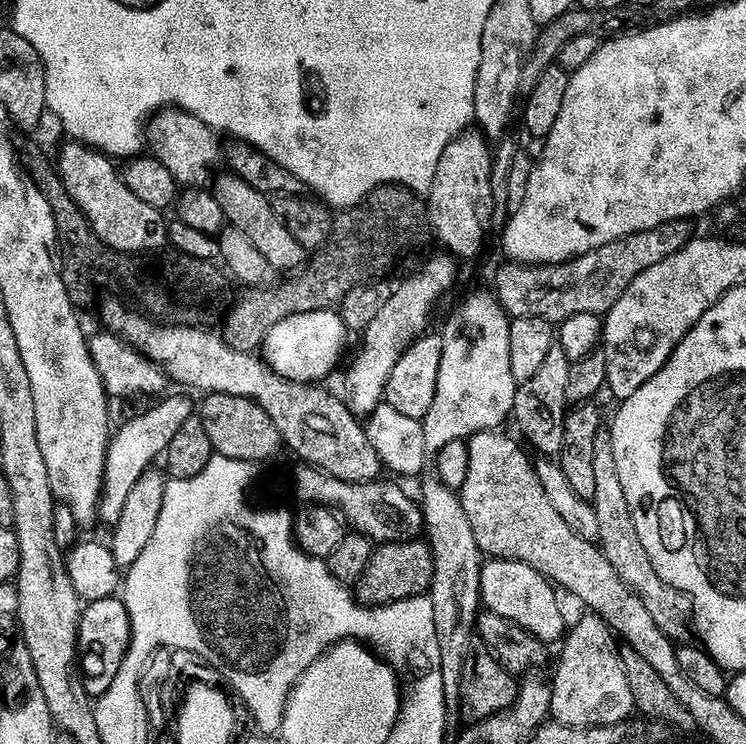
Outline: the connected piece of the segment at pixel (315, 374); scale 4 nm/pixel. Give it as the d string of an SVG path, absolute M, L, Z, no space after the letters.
M328 309L299 312L276 323L260 350L264 362L284 380L316 384L324 381L322 379L339 364L348 339L350 333L339 311Z

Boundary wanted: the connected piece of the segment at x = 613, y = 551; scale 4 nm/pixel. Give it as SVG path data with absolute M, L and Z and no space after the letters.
M601 430L594 442L594 471L598 473L598 487L594 490L592 505L594 514L598 514L598 530L600 538L598 547L604 557L618 570L618 578L642 598L646 610L650 610L650 618L658 622L658 626L673 642L684 642L690 636L690 617L692 606L687 596L661 578L658 570L654 570L654 562L650 562L650 554L646 554L646 546L642 546L642 538L638 538L638 526L634 526L634 518L630 514L630 502L626 502L626 490L622 490L622 478L618 478L618 462L614 458L614 442L611 431Z

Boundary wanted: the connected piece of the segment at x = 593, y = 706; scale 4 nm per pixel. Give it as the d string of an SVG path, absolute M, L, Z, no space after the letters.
M584 614L584 617L576 624L576 629L567 633L566 639L563 641L564 649L560 652L560 665L556 668L556 677L550 680L552 690L552 710L551 719L562 726L570 726L571 728L597 728L598 726L614 726L615 724L625 723L629 718L628 715L633 715L636 703L634 702L634 694L630 694L630 682L626 682L626 670L620 661L621 645L618 643L617 637L614 635L608 623L601 617L595 614Z

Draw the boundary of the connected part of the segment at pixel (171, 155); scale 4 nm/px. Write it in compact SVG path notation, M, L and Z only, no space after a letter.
M175 106L165 107L155 113L146 124L146 144L151 155L156 157L170 174L174 174L177 185L196 186L201 183L204 171L212 159L222 152L221 141L216 141L217 133L206 122L194 114L183 112Z

